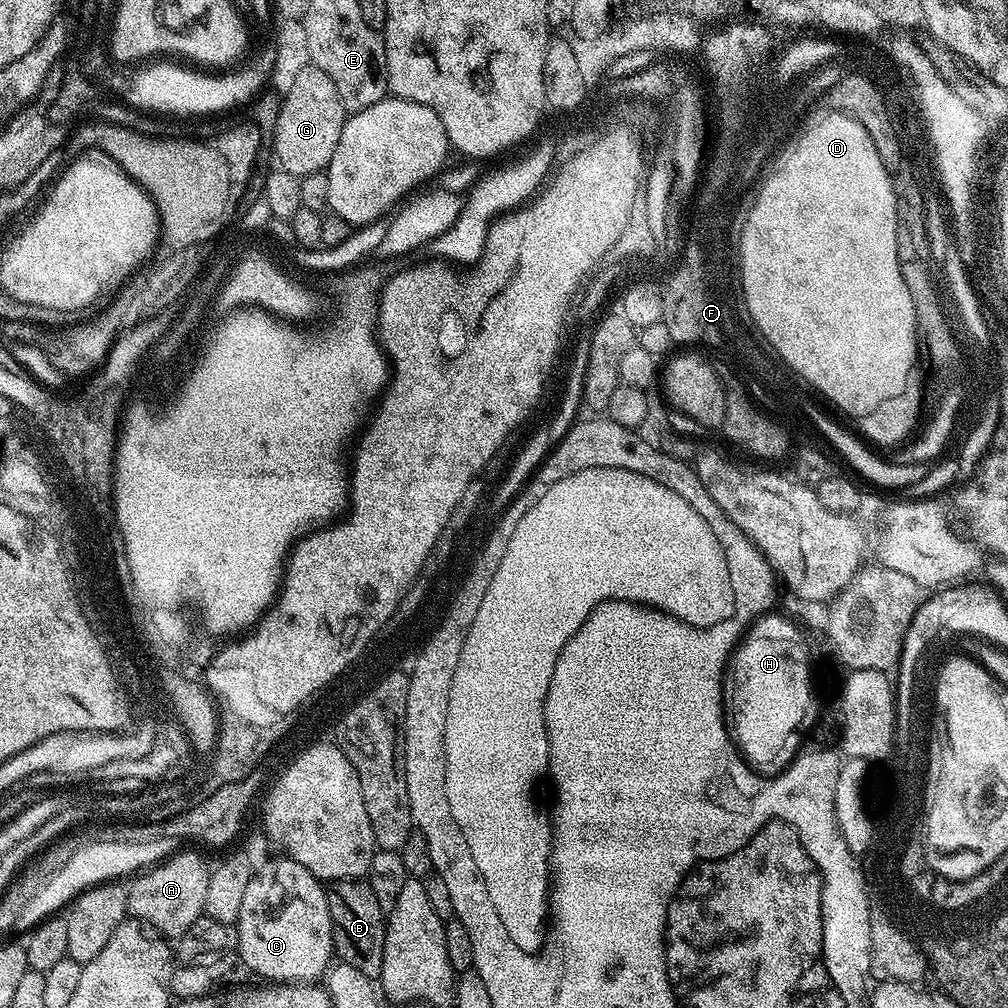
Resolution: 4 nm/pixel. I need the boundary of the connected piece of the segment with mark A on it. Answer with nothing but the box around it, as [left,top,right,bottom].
[128,852,209,938]

